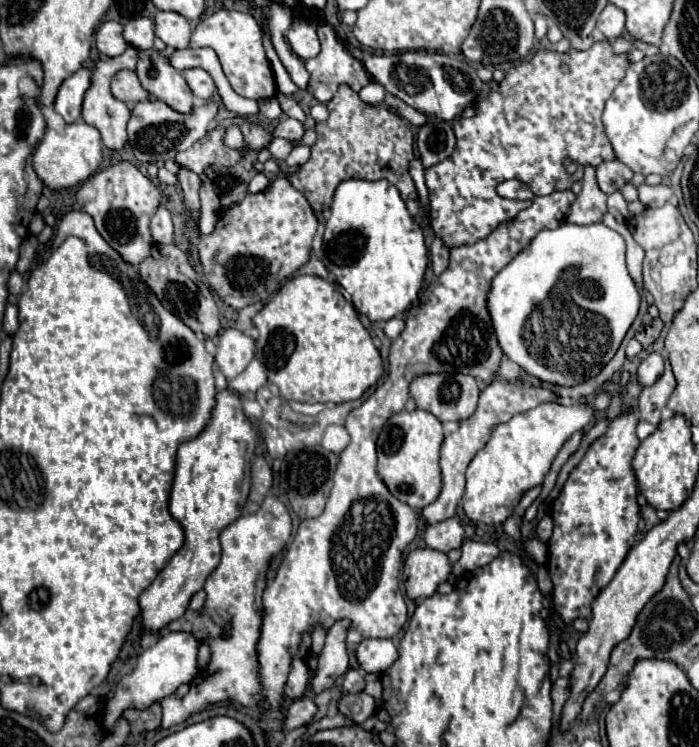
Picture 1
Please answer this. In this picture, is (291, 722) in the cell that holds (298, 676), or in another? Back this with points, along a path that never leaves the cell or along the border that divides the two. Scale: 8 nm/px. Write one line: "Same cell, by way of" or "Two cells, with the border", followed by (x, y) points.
Two cells, with the border (289, 701), (298, 699), (299, 697), (304, 697), (304, 694), (308, 692)

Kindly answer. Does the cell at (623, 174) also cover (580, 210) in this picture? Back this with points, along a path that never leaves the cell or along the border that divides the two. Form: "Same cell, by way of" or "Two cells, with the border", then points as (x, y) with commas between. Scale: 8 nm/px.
Two cells, with the border (596, 168), (596, 180), (599, 189), (601, 189), (601, 191), (603, 191), (603, 193), (606, 193), (608, 196)

